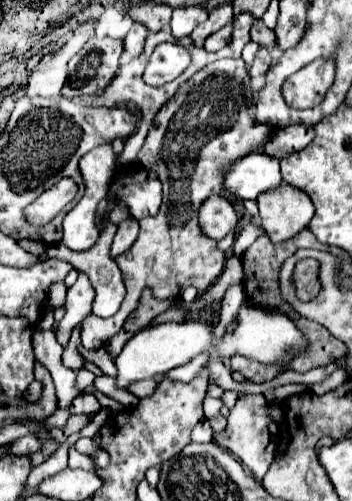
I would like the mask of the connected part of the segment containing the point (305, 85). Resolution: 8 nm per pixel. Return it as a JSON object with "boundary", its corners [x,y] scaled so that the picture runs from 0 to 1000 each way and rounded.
{"boundary":[[[892,120],[807,164],[801,192],[830,216],[886,216],[918,200],[949,158],[943,120]]]}

